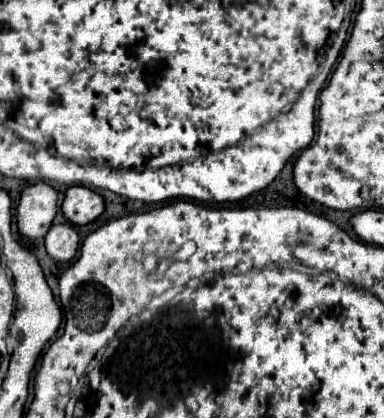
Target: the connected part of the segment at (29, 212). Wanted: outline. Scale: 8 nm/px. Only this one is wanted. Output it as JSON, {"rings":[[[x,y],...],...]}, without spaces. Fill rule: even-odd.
{"rings":[[[37,181],[21,191],[17,229],[27,239],[45,237],[57,213],[57,191],[47,181]]]}

